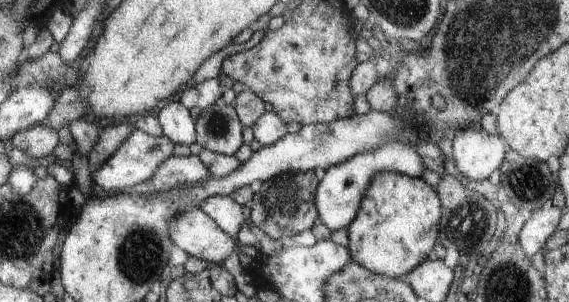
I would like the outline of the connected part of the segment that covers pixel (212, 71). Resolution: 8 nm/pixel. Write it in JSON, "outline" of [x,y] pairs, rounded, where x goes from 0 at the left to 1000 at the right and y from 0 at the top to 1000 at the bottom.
{"outline":[[[464,93],[462,99],[448,96],[448,109],[443,116],[439,132],[432,142],[425,146],[406,146],[397,159],[390,162],[383,175],[373,182],[359,202],[359,209],[351,219],[348,235],[344,235],[341,255],[336,262],[334,278],[329,285],[341,285],[362,268],[364,262],[380,262],[387,245],[387,215],[390,215],[390,202],[397,189],[404,189],[404,182],[411,182],[411,175],[425,175],[429,169],[436,169],[443,162],[446,149],[453,149],[459,139],[464,116],[467,116],[471,93]]]}

